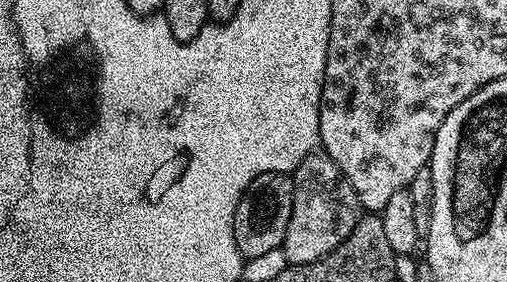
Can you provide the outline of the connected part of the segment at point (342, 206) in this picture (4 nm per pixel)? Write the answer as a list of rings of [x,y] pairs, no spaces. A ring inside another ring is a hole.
[[[323,152],[308,154],[292,171],[291,177],[293,203],[283,247],[285,260],[289,264],[311,264],[339,248],[339,244],[351,236],[355,224],[363,217],[363,207],[355,196],[355,188],[351,188],[343,172],[339,172]]]

